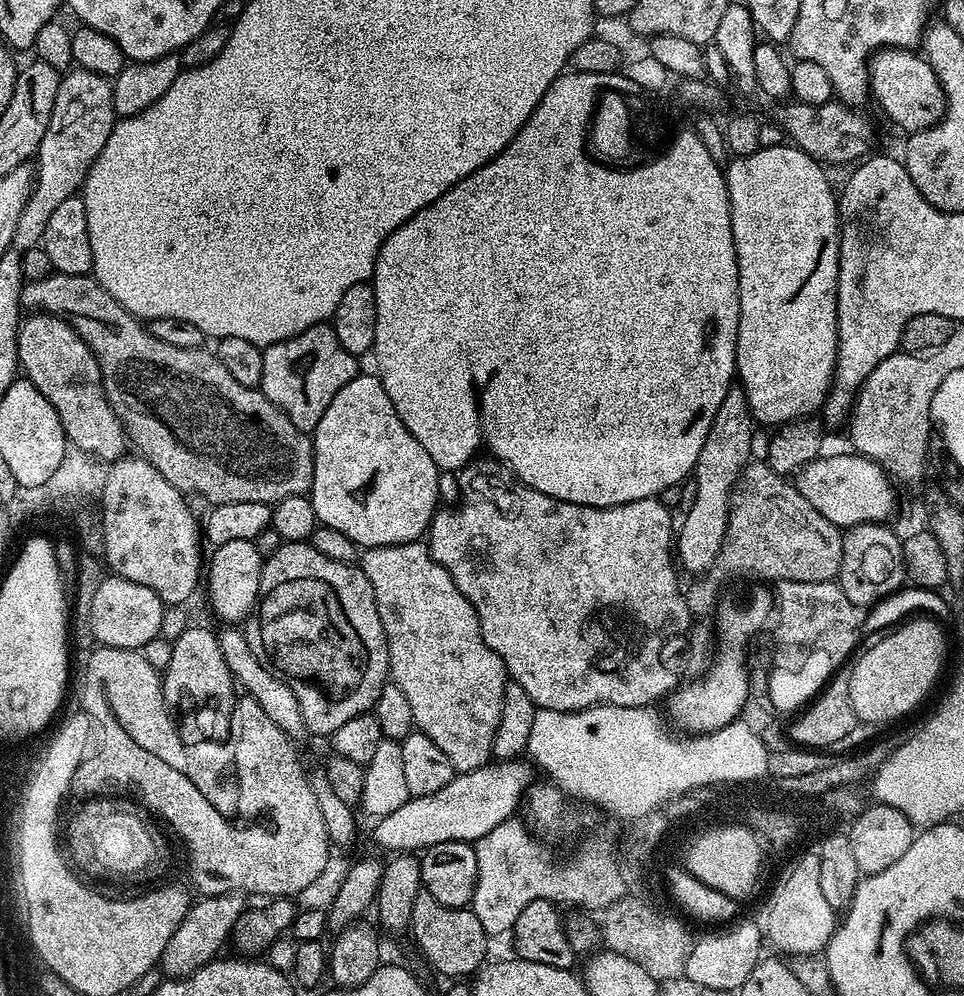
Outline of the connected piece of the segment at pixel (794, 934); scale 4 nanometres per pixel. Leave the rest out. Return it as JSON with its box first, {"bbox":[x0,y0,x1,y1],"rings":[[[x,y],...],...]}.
{"bbox":[766,851,838,957],"rings":[[[815,851],[797,858],[784,868],[784,877],[776,884],[768,904],[766,940],[769,945],[789,952],[789,957],[814,956],[823,953],[836,932],[838,914],[826,902],[818,878],[819,855]]]}

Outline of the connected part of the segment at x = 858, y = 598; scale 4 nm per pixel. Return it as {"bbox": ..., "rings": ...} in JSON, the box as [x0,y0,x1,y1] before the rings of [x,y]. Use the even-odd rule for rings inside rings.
{"bbox":[838,522,905,610],"rings":[[[884,522],[853,524],[843,533],[842,566],[838,583],[846,598],[850,598],[857,609],[868,610],[878,601],[905,587],[904,545],[901,537],[896,537],[888,526]]]}

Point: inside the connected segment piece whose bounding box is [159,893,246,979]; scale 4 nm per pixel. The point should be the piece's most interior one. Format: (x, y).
(209, 923)

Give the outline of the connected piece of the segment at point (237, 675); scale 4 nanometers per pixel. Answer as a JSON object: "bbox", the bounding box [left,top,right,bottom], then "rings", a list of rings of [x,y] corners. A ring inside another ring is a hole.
{"bbox":[216,626,309,742],"rings":[[[224,626],[221,629],[216,632],[218,646],[222,650],[222,658],[226,658],[226,666],[232,671],[233,681],[239,687],[240,684],[244,687],[243,691],[246,695],[262,706],[266,718],[270,718],[270,722],[274,722],[274,726],[278,726],[278,730],[282,730],[289,740],[299,742],[298,740],[303,736],[307,737],[309,730],[304,725],[302,706],[298,706],[298,698],[294,698],[294,690],[290,690],[290,686],[282,682],[282,678],[270,674],[270,670],[266,670],[266,666],[258,662],[254,650],[250,650],[250,642],[246,642],[243,631],[239,627]]]}

